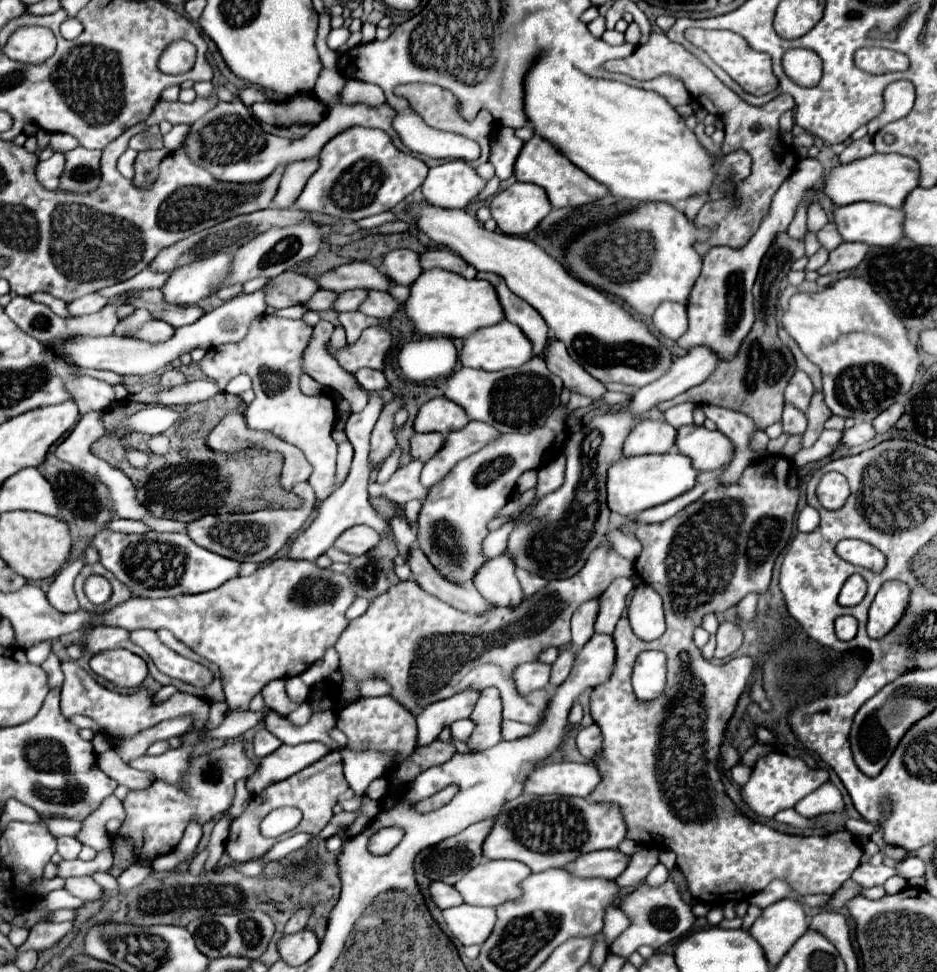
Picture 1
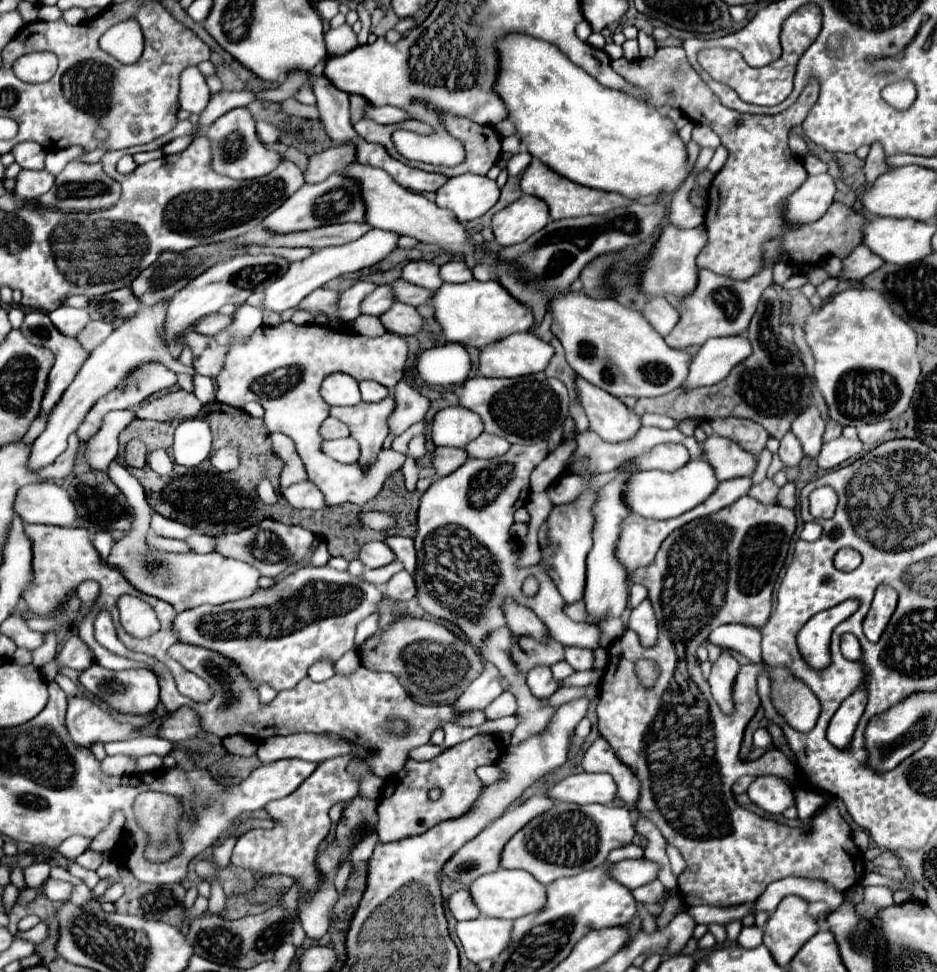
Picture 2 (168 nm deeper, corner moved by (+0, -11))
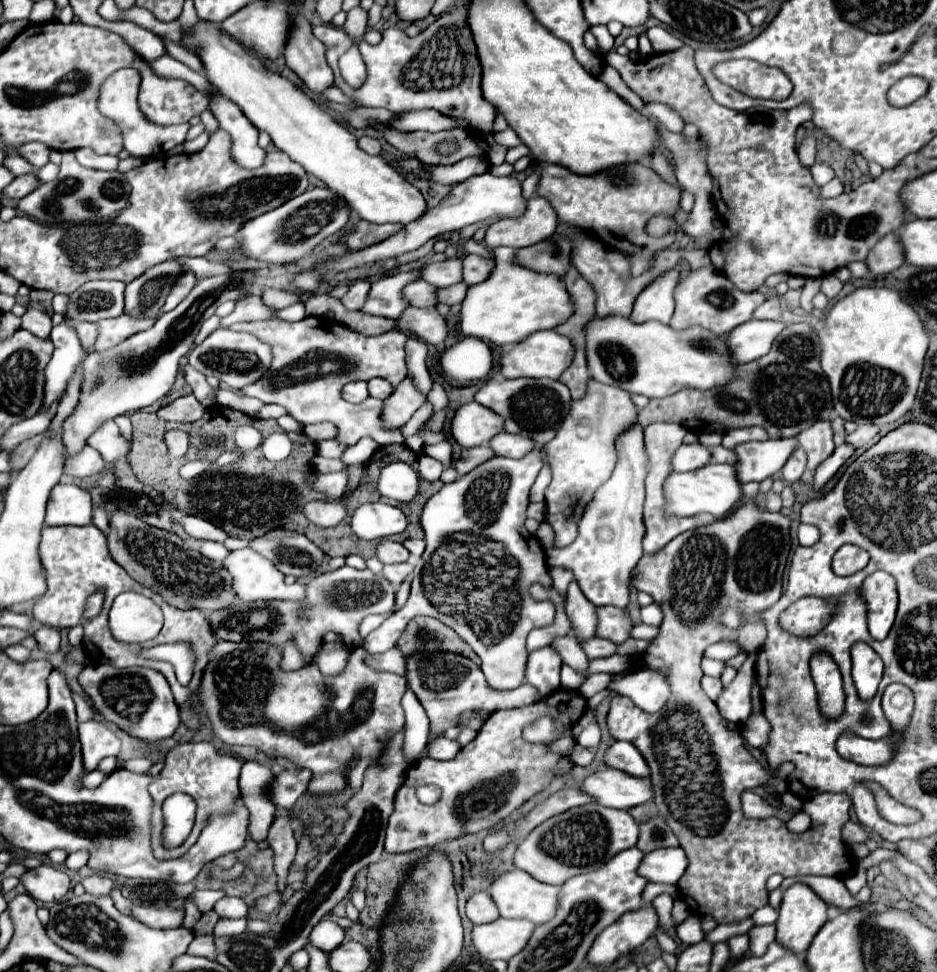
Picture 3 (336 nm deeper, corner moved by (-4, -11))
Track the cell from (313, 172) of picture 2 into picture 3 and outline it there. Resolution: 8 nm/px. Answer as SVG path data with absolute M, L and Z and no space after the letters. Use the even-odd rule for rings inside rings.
M361 137L359 139L359 149L367 151L369 155L379 155L381 153L381 143L377 137Z

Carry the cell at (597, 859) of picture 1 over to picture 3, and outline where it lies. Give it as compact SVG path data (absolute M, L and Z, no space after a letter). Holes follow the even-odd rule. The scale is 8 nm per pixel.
M681 847L657 849L643 857L639 865L639 875L643 875L649 883L677 885L685 869L687 869L687 857Z

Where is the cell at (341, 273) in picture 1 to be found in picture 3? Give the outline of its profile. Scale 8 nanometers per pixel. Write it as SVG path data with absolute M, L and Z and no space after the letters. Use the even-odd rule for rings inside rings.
M455 283L451 287L443 287L437 289L437 303L445 303L445 305L459 305L461 299L465 297L467 291L467 283Z

